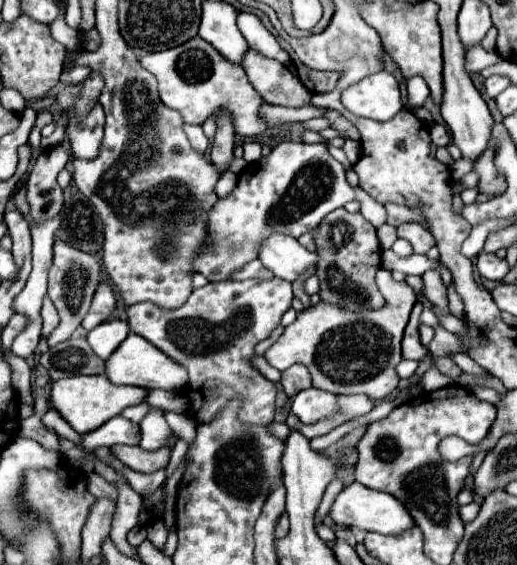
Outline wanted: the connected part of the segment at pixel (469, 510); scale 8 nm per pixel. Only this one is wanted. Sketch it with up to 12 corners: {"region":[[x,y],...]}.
{"region":[[469,503],[463,505],[461,521],[473,521],[479,513],[481,503]]}

